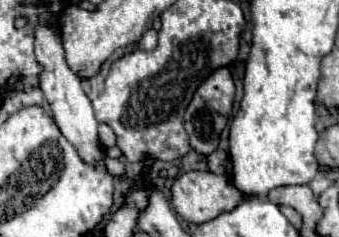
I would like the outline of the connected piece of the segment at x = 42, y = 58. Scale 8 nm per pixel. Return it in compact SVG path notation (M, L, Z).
M40 16L40 26L36 26L36 60L44 66L44 72L40 76L40 90L44 92L44 96L48 98L48 102L52 106L52 114L54 114L54 120L56 120L56 126L60 128L60 132L78 150L80 158L86 164L104 166L110 176L122 178L126 174L126 166L122 160L110 158L104 152L104 148L100 144L100 136L98 136L98 122L94 118L92 102L84 94L78 76L72 74L72 70L68 68L66 58L64 58L64 48L62 48L62 36L56 34L56 30L48 26L48 16Z

